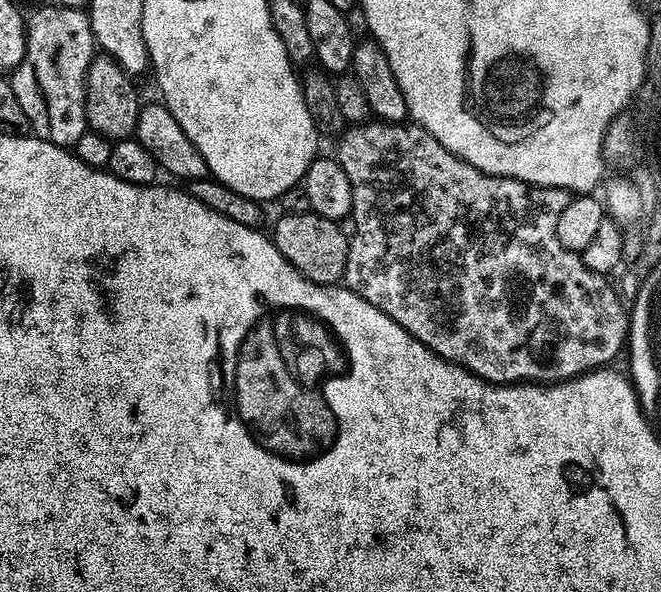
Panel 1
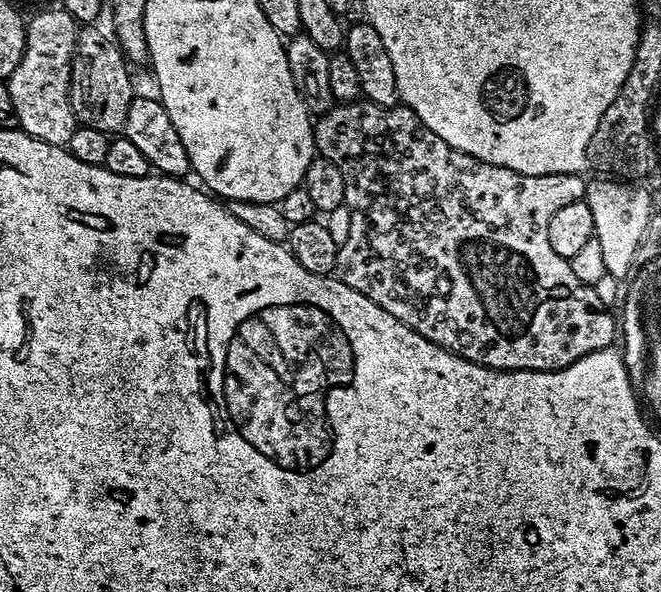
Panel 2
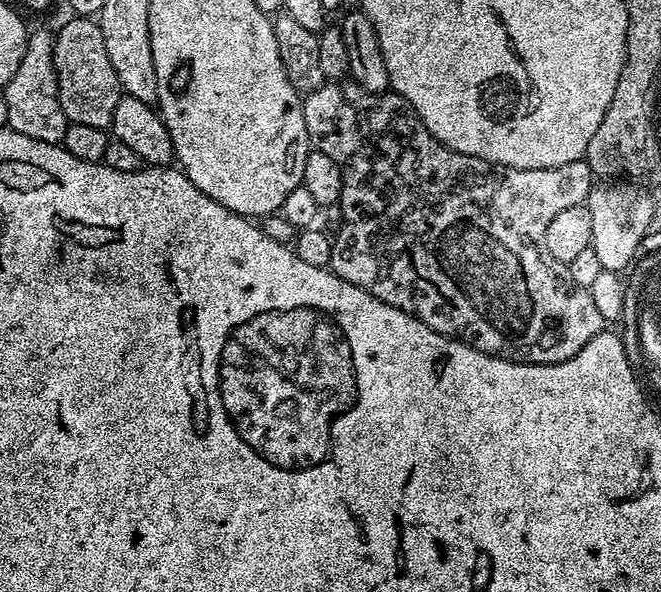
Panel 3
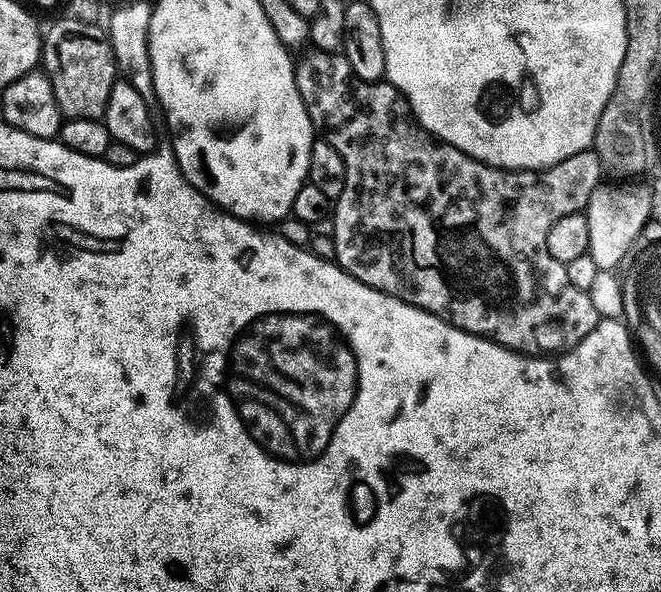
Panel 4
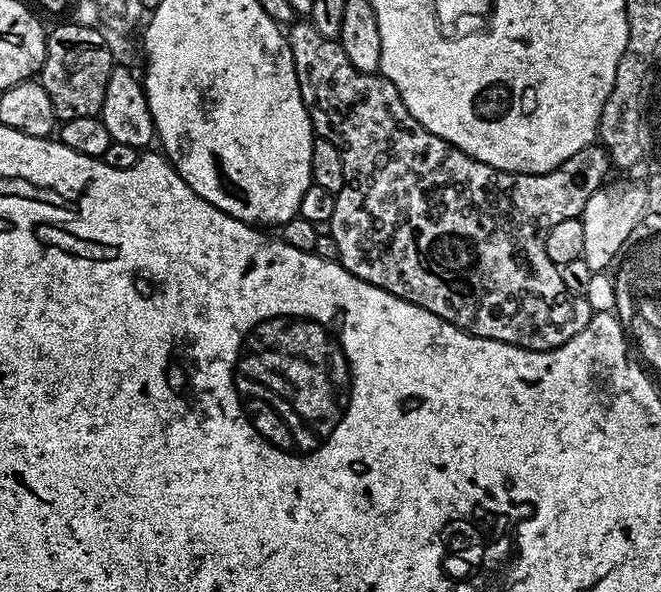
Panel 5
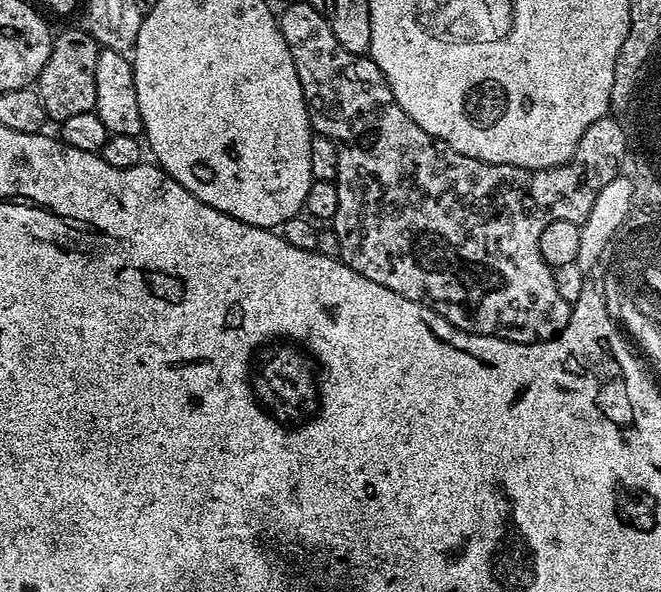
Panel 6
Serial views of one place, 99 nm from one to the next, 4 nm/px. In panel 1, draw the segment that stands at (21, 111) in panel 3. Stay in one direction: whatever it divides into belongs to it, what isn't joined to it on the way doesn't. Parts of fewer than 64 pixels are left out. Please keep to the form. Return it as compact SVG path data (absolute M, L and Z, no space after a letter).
M40 8L26 20L24 57L11 73L14 95L26 110L28 127L40 139L71 149L88 128L84 113L84 79L98 45L84 8Z

